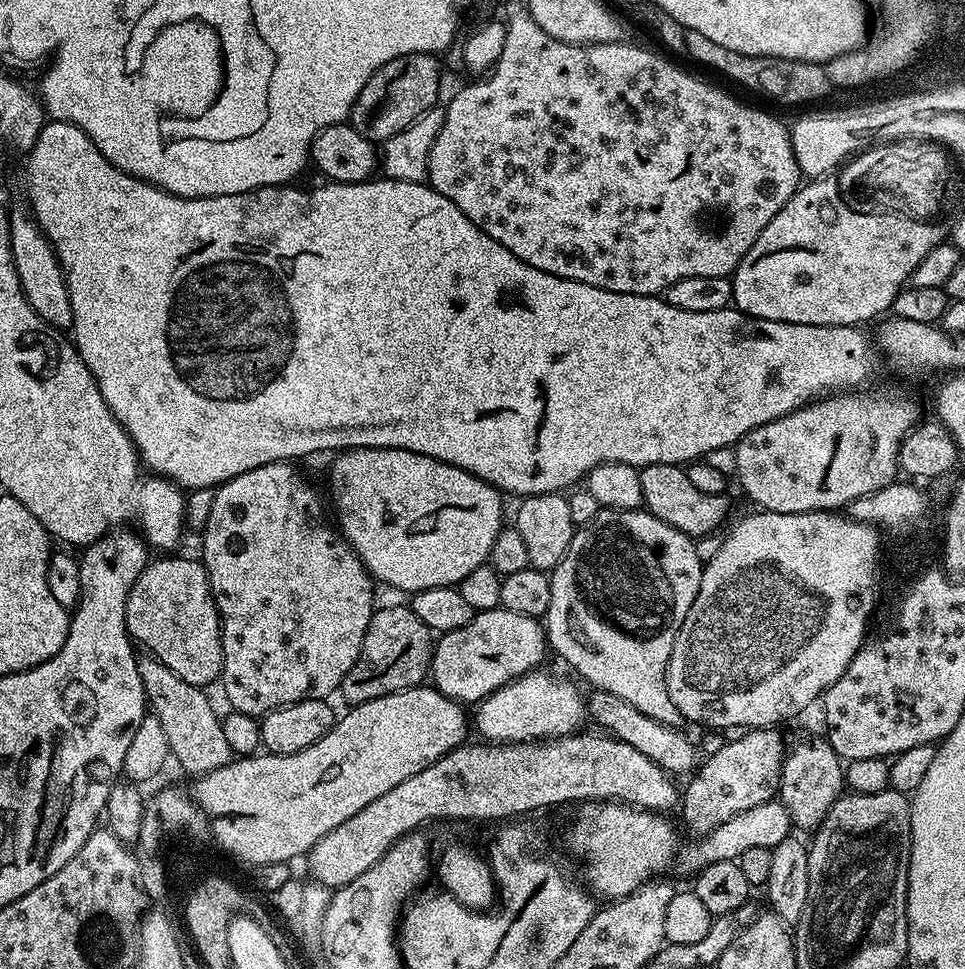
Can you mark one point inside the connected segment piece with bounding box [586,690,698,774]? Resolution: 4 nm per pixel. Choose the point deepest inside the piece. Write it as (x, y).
(663, 743)

